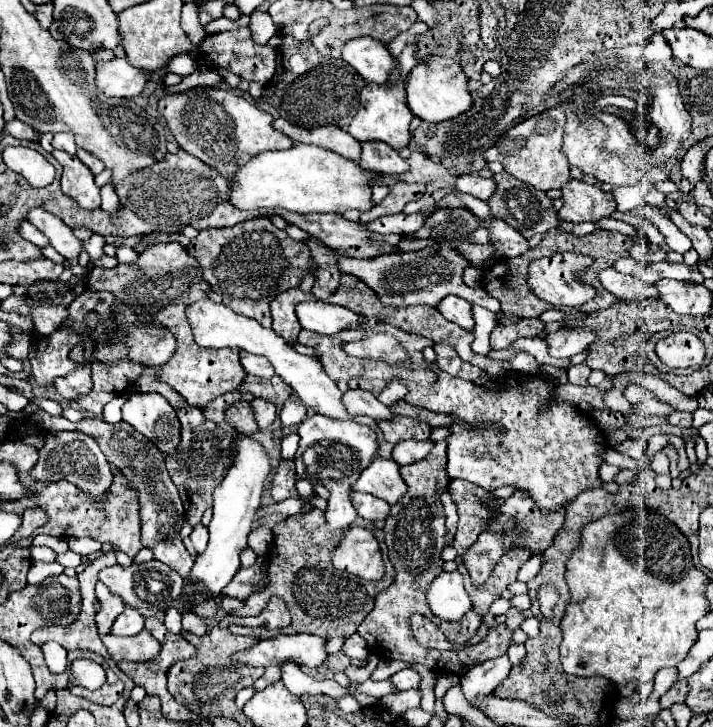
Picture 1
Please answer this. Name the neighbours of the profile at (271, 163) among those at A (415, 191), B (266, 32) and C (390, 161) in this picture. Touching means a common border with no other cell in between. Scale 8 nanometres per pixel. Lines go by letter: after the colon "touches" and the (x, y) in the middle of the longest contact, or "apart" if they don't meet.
A: touches (368, 209)
B: apart
C: touches (365, 168)

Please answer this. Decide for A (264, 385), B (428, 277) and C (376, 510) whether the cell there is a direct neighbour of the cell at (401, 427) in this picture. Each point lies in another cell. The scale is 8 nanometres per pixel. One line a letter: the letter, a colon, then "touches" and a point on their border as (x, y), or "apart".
A: apart
B: apart
C: apart

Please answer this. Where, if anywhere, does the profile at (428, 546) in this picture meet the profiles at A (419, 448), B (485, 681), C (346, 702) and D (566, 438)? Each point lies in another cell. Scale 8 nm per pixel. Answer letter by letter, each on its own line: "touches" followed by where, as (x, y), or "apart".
A: touches (419, 460)
B: touches (482, 662)
C: apart
D: touches (447, 459)

